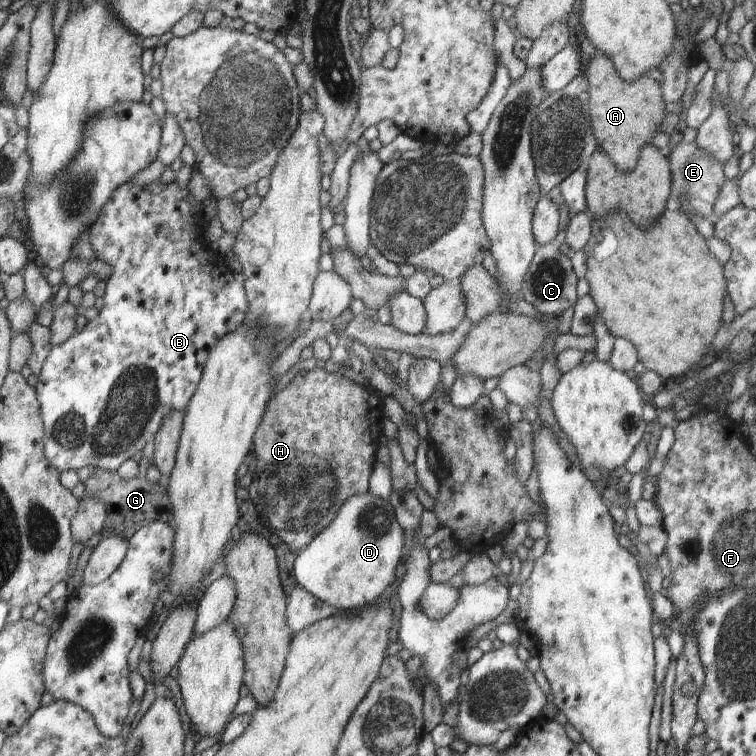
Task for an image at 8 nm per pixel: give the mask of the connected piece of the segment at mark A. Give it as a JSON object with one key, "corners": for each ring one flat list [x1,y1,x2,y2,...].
{"corners":[[601,53,590,60,585,76,590,84,590,122,598,149,602,148,606,152,618,172,632,172,642,147,650,144,660,132,660,124,666,116,661,86,647,75,634,82,624,82,618,76,614,63]]}

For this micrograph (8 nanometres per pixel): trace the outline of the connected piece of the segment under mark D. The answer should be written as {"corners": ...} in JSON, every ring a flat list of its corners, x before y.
{"corners":[[372,492,356,494,348,498,338,510,336,518,304,550,298,552,292,575,298,585,308,590,318,600,330,604,338,611,355,612,378,603,391,592,396,578,396,568,402,562,402,548,404,548,404,530,398,524,390,502,374,496]]}

